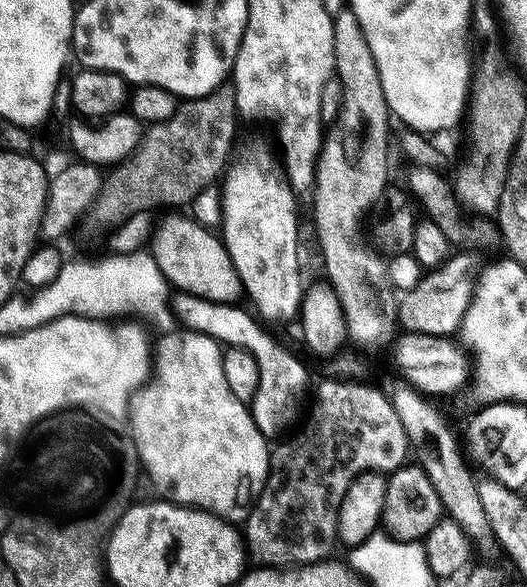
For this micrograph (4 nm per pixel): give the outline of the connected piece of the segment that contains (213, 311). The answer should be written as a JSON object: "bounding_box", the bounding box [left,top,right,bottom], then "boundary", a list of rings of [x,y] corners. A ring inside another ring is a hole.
{"bounding_box":[171,292,309,440],"boundary":[[[179,292],[174,295],[176,298],[172,300],[171,306],[175,309],[177,317],[183,321],[182,325],[186,329],[194,330],[197,334],[208,334],[210,338],[218,339],[219,326],[227,326],[227,334],[230,345],[241,346],[250,353],[257,360],[257,368],[259,369],[259,383],[257,384],[257,392],[255,393],[255,399],[249,403],[249,409],[253,420],[257,424],[257,428],[263,437],[268,440],[278,439],[280,436],[286,435],[291,425],[295,422],[295,417],[299,414],[299,409],[303,406],[303,397],[308,397],[309,386],[307,390],[307,370],[303,367],[303,362],[295,354],[290,354],[281,343],[275,339],[270,338],[261,327],[258,326],[260,323],[257,321],[254,313],[246,314],[242,310],[242,305],[239,304],[228,304],[226,302],[208,302],[206,298],[197,298],[186,292]]]}

